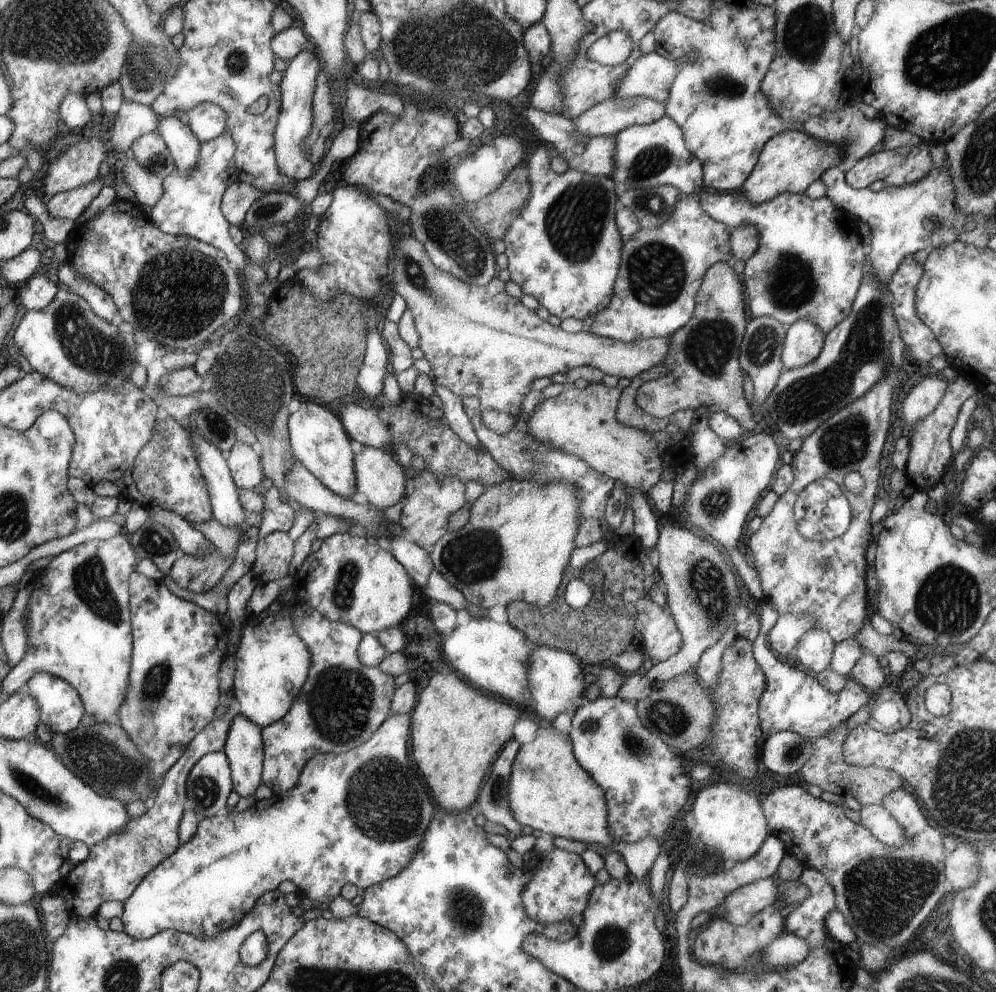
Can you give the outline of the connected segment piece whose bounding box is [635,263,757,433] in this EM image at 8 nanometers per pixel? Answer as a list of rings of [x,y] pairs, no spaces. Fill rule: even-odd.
[[[717,263],[705,273],[705,280],[697,293],[697,307],[693,319],[670,337],[673,348],[662,360],[668,376],[660,376],[642,384],[635,394],[638,408],[656,418],[666,418],[677,411],[696,410],[706,415],[724,412],[740,422],[748,433],[757,423],[744,392],[744,372],[740,367],[740,346],[748,322],[744,288],[736,272],[728,263]]]

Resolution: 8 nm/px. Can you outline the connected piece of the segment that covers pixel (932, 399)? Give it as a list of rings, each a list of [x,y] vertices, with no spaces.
[[[930,376],[922,380],[920,384],[914,387],[914,390],[904,398],[904,422],[906,426],[902,428],[902,435],[908,437],[910,434],[910,428],[926,418],[928,414],[932,414],[932,410],[936,408],[936,404],[940,404],[942,396],[944,396],[944,390],[947,388],[947,380],[942,378],[936,378],[936,376]]]

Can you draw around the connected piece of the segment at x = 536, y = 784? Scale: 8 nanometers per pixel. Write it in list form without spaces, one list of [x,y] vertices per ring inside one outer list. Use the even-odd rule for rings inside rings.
[[[552,725],[539,727],[537,737],[532,742],[524,743],[514,759],[508,790],[509,808],[522,826],[540,830],[552,837],[578,840],[587,848],[602,847],[607,852],[602,858],[610,877],[624,880],[629,876],[624,858],[609,849],[617,841],[609,821],[605,790],[577,760],[573,741],[568,736],[563,736]]]

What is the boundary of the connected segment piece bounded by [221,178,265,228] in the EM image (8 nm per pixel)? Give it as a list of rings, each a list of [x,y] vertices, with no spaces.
[[[243,178],[239,182],[231,183],[224,192],[221,210],[230,225],[244,227],[246,214],[254,200],[265,194],[264,190],[258,190],[251,182],[251,179]]]

